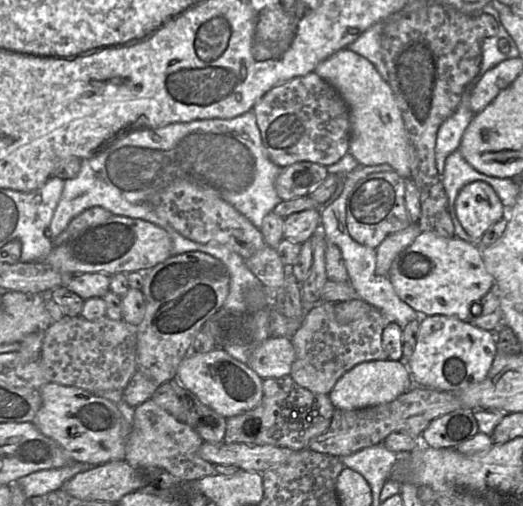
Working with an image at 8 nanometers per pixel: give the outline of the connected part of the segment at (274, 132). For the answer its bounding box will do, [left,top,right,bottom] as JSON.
[253,72,349,168]

